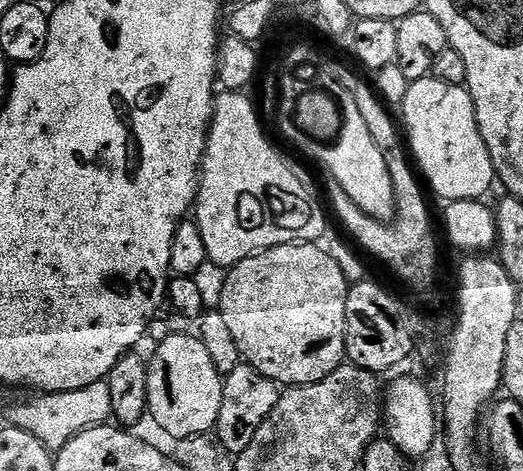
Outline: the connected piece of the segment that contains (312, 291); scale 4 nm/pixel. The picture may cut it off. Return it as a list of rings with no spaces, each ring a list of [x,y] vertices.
[[[301,242],[267,248],[265,252],[257,252],[238,262],[225,276],[228,277],[220,292],[218,311],[237,342],[241,357],[251,368],[281,386],[295,386],[322,382],[322,378],[345,363],[348,346],[346,302],[350,285],[342,270],[338,270],[338,262],[334,262],[319,243]]]

